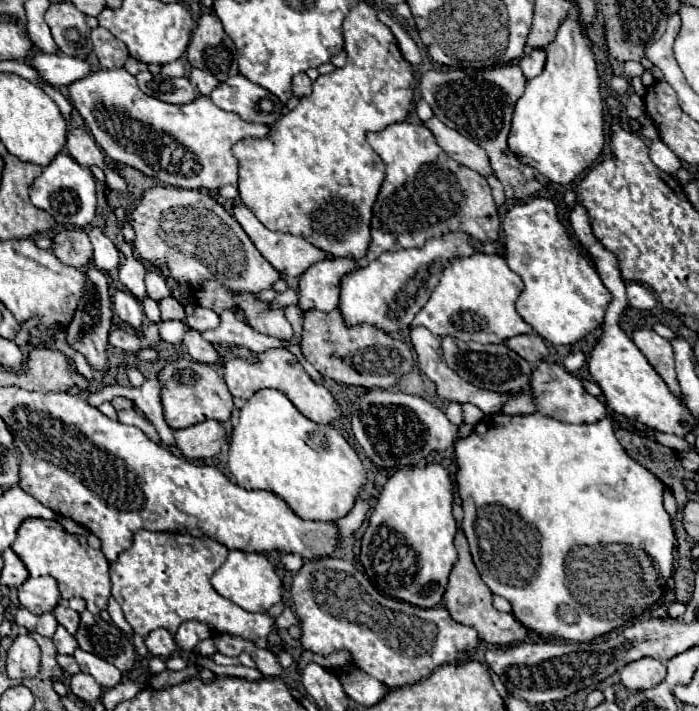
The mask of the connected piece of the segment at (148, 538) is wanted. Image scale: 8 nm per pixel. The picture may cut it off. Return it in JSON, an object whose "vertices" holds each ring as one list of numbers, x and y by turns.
{"vertices":[[138,530,130,554,120,554,110,566,112,598,120,604,128,624,140,636,148,636,154,628,176,632,186,620,208,622,216,634,230,632,250,640,256,640,256,636,268,636,274,628,272,616,246,612,212,588,210,576,224,564,226,556,228,548,210,538,198,540,186,534]]}

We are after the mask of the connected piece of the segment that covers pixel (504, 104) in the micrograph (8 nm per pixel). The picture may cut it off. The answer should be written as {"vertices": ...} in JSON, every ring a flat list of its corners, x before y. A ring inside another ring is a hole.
{"vertices":[[506,64,486,70,448,70,448,72,426,72,420,78,422,100,430,104,434,116,438,116,448,128,458,130,468,140,482,146,494,168,494,176,502,182,506,198,522,200,534,192,540,192,548,180,538,170,522,164,506,144,512,112,526,88,526,76,518,64]]}

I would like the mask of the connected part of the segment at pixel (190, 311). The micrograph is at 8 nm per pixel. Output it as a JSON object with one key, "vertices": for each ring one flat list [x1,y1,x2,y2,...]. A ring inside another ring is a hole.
{"vertices":[[186,306,186,324,192,330,198,330,198,332,212,330,218,326,218,322,220,318,212,310,206,310,200,306]]}

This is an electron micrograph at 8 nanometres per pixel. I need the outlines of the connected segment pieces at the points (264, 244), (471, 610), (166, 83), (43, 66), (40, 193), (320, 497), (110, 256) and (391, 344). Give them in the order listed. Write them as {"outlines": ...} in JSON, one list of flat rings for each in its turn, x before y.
{"outlines":[[[240,200,232,206,232,216,238,220,238,224,244,228,244,232,252,238,254,246,258,248,258,252,284,276,302,276,302,272,306,272,306,268,310,268,310,264,316,264,320,260,332,258,326,252,314,248,312,244,308,244,304,238,298,236,290,236,290,234,282,234,282,232,272,232,268,230]],[[460,530,456,534,456,548,458,548,460,558,454,564,452,572,450,572,450,582,448,582,448,588,446,588,444,598,442,598,444,608,450,612,450,616,456,622,476,628,478,636,484,642,490,642,490,644,496,644,496,646,508,646,508,644,524,642,528,630,512,614,502,614,492,606,492,592,490,592,490,588,486,588,486,584,482,582,476,566,472,564,468,542,466,542,466,538,464,538,464,534]],[[148,70,136,74,138,86,144,94,154,96,162,102,170,102,170,104,188,104,194,102,198,98,194,86,190,84,188,78,168,78,162,74,150,74]],[[36,52,30,64,38,70,40,78,52,86,70,86,74,80,82,80,94,68,82,58,62,56,62,54,44,54]],[[60,152,30,186,32,204,50,212,58,224,84,228,96,214,96,180,90,168,80,166,72,156]],[[268,388,258,390,242,406,240,422,230,438,228,468,238,486,248,490,270,490,278,494,304,520,338,520,346,516,366,482,366,472,358,454,336,428,320,426,308,420,282,392]],[[94,226,94,228,90,228,88,236,90,236,90,242,94,244,94,258,92,260,94,260,96,268,106,270,106,272,118,268,120,266,120,252,114,246,114,242,104,234,104,230,100,226]],[[304,312,304,332,302,332,302,354,304,358,326,378,336,380,338,384,352,384,364,388,388,388,402,374,412,370,414,358,406,342,372,324,348,326,342,320,342,312]]]}

